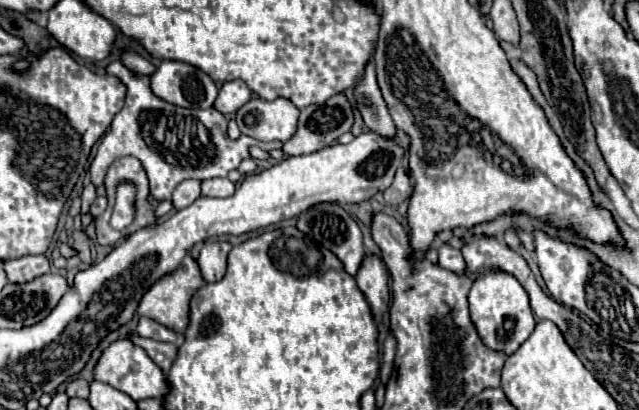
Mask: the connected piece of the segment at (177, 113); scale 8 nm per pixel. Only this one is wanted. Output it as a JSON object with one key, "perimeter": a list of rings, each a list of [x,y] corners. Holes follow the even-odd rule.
{"perimeter":[[[121,60],[111,62],[107,66],[107,74],[113,74],[121,78],[127,86],[125,106],[123,110],[113,118],[109,130],[105,132],[97,156],[91,162],[91,182],[95,186],[103,184],[105,170],[111,166],[113,160],[121,156],[135,156],[143,162],[145,172],[149,176],[151,194],[155,200],[169,200],[175,186],[187,178],[207,180],[215,176],[227,176],[229,170],[233,170],[233,158],[243,160],[249,158],[249,154],[241,152],[249,146],[259,146],[263,150],[281,148],[279,142],[259,142],[249,136],[241,136],[239,140],[229,140],[227,136],[227,120],[219,110],[209,108],[179,108],[173,106],[161,98],[157,98],[149,88],[149,76],[137,76],[131,72]],[[145,124],[151,124],[151,128],[145,130]]]}

